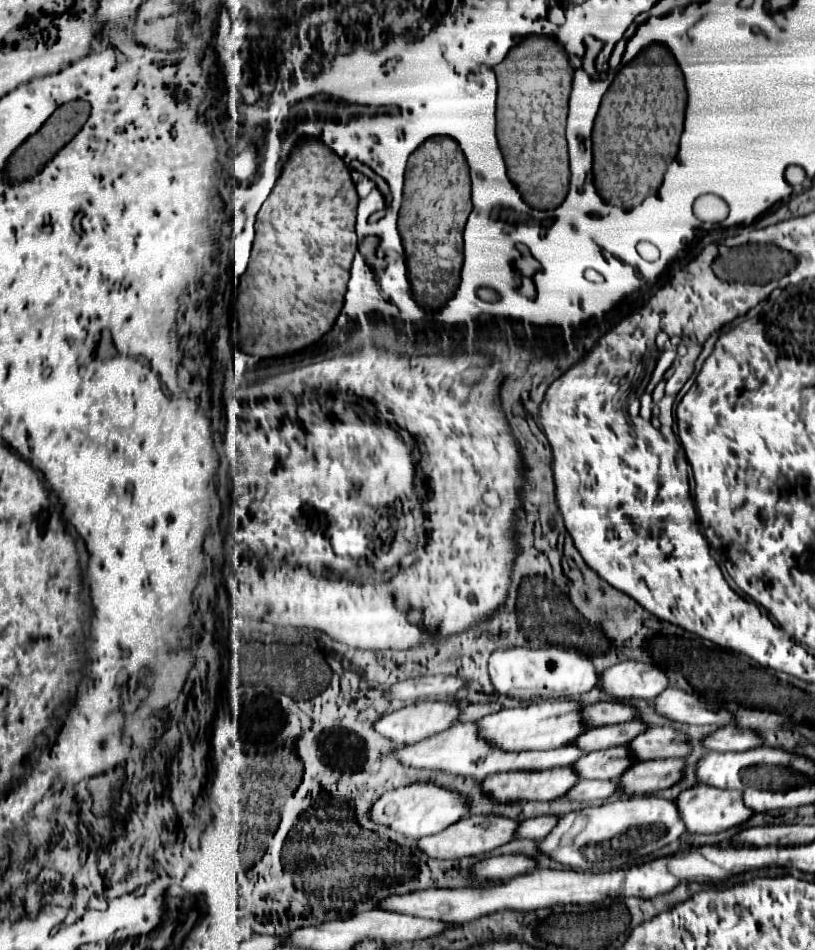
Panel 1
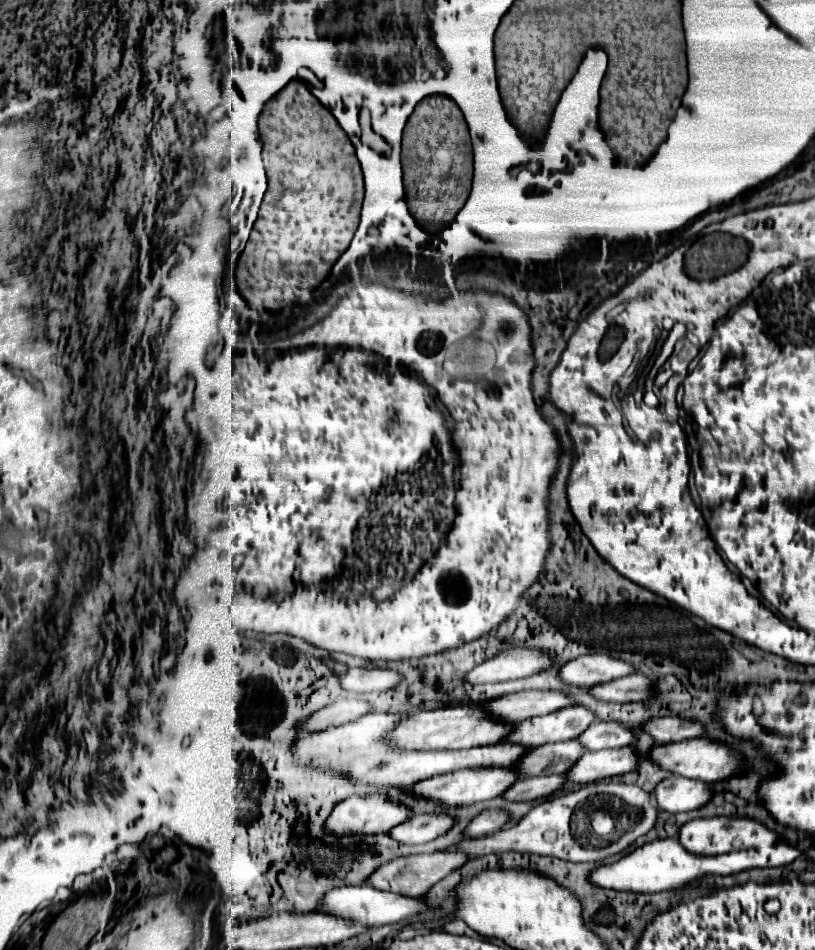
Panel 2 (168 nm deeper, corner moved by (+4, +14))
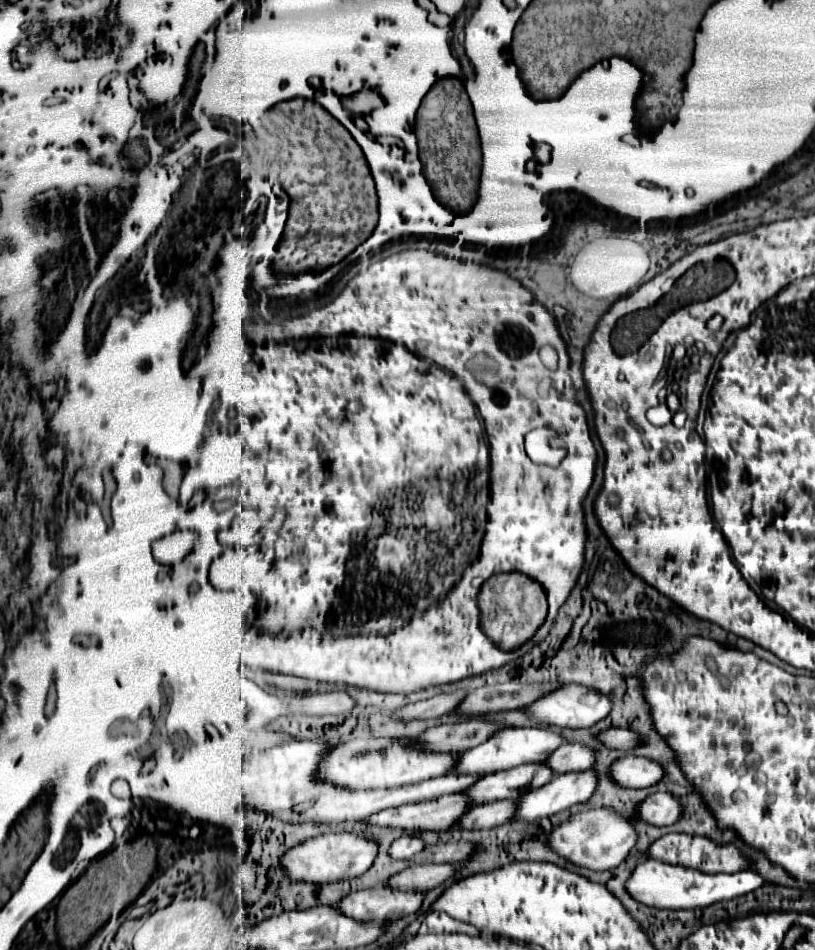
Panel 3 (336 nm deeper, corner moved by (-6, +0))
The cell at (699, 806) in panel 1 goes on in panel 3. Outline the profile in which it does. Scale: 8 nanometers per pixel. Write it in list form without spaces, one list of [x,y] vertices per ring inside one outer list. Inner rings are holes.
[[[655,792],[645,802],[641,802],[639,816],[653,826],[675,824],[683,814],[679,800],[669,792]]]

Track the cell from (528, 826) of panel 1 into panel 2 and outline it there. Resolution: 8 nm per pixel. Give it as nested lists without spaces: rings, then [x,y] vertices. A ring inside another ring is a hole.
[[[487,810],[481,812],[477,818],[473,818],[467,828],[463,830],[463,836],[467,838],[479,838],[479,836],[487,836],[491,832],[497,832],[503,828],[503,824],[509,820],[505,810]]]

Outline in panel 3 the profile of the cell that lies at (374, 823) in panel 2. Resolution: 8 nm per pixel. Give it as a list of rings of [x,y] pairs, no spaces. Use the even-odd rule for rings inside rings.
[[[335,832],[335,834],[323,834],[317,838],[311,838],[291,848],[281,858],[281,864],[285,872],[289,874],[289,878],[293,880],[327,884],[327,882],[337,882],[343,878],[353,878],[369,870],[373,860],[377,858],[377,850],[379,850],[379,842],[373,840],[371,836],[355,834],[355,832]]]

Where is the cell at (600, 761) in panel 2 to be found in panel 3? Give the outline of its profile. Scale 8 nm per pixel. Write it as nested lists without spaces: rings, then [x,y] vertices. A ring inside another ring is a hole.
[[[595,770],[585,772],[569,772],[555,776],[549,784],[539,790],[527,790],[517,802],[517,818],[515,820],[541,820],[545,816],[553,816],[557,812],[569,810],[575,804],[587,802],[597,790],[599,778]]]

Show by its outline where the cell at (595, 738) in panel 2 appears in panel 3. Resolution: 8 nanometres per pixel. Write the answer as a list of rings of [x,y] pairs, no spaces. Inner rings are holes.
[[[565,744],[559,746],[547,760],[555,774],[565,772],[583,772],[595,766],[597,752],[587,744]]]

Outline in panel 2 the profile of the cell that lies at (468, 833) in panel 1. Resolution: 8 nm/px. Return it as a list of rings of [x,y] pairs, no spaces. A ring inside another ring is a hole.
[[[421,814],[391,828],[389,836],[401,844],[425,844],[447,832],[451,826],[453,818],[447,814]]]

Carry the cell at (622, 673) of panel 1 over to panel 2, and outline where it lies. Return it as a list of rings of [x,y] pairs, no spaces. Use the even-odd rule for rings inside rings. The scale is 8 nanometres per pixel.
[[[587,654],[563,664],[557,676],[573,686],[593,686],[635,672],[631,664],[605,654]]]

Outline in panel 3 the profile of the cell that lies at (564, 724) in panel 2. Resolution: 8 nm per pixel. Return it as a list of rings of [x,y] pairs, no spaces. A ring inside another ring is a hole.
[[[507,728],[507,730],[501,730],[501,734],[489,738],[489,742],[475,746],[473,750],[467,750],[461,762],[457,764],[457,772],[491,774],[491,772],[509,770],[529,762],[545,762],[553,754],[553,750],[557,750],[565,742],[567,740],[559,732],[545,730],[545,728]]]

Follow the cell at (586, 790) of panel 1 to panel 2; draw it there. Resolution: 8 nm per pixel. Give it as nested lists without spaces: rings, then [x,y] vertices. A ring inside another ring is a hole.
[[[535,776],[535,778],[525,778],[517,780],[515,786],[511,786],[503,798],[511,802],[531,802],[531,800],[541,800],[553,794],[555,790],[565,786],[565,776]]]

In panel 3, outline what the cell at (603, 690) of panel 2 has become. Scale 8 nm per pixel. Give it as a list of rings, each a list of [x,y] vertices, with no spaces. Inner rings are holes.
[[[567,684],[559,690],[555,690],[553,694],[547,694],[545,698],[525,706],[523,710],[545,722],[545,724],[553,724],[553,726],[559,726],[559,728],[591,728],[595,722],[599,720],[605,720],[611,712],[613,704],[611,704],[611,698],[601,694],[599,690],[595,688],[587,688],[587,686],[579,686],[579,684]]]

